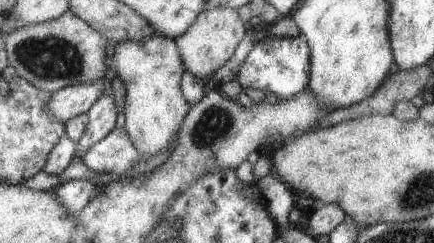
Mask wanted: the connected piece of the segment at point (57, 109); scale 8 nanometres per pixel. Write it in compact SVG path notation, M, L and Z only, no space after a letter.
M102 81L96 84L75 84L61 88L52 92L52 98L48 102L48 112L52 112L58 120L68 122L75 116L86 114L90 106L104 92L106 88Z

